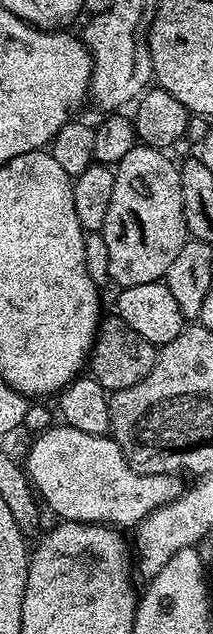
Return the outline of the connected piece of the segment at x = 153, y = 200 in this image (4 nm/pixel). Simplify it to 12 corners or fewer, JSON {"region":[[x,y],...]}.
{"region":[[135,143],[101,234],[119,289],[159,282],[188,239],[180,168]]}

